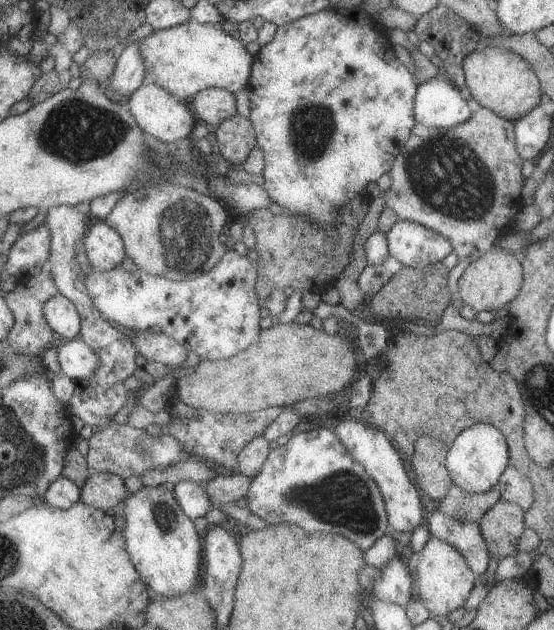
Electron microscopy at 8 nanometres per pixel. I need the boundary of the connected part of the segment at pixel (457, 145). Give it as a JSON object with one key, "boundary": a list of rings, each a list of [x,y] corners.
{"boundary":[[[480,108],[467,121],[449,129],[431,129],[415,122],[409,138],[391,165],[391,182],[385,191],[385,206],[395,213],[398,220],[417,223],[445,237],[458,258],[457,264],[447,275],[447,291],[451,298],[458,296],[459,277],[467,265],[490,251],[493,241],[510,227],[511,217],[523,206],[523,161],[515,151],[513,135],[511,122],[485,108]]]}

